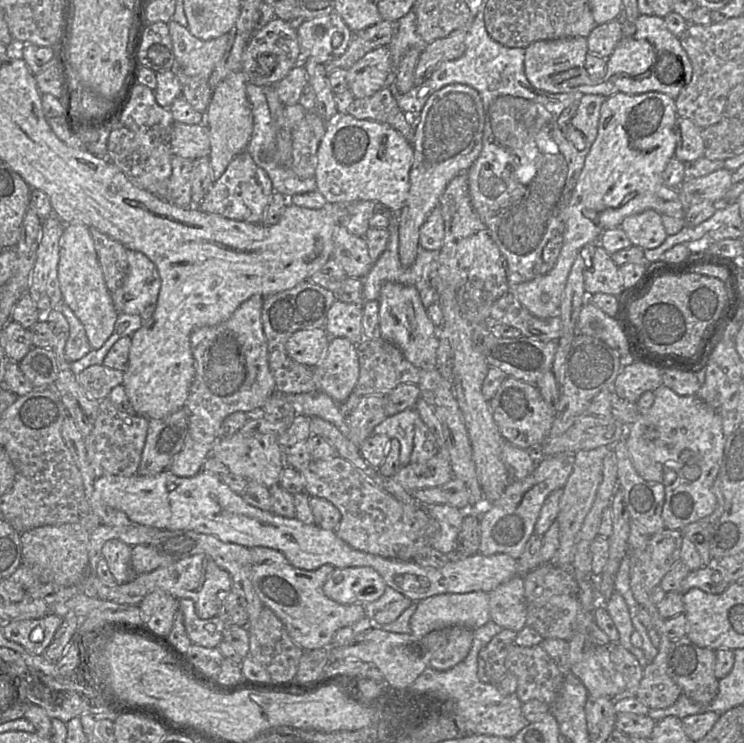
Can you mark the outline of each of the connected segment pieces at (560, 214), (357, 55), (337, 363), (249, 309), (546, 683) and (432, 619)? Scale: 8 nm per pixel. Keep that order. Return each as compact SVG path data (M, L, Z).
M487 4L480 5L473 23L467 29L464 54L458 59L443 62L424 83L415 85L406 93L396 93L396 96L402 111L420 113L429 97L449 84L465 84L480 94L485 111L483 146L476 161L466 171L469 195L473 209L488 228L505 259L511 289L548 273L554 267L563 245L566 209L584 167L589 147L578 150L564 135L578 133L573 125L575 115L563 129L559 125L564 109L575 100L580 100L583 94L549 93L535 88L525 75L525 49L504 46L488 34L485 26L486 6Z
M382 19L354 32L344 54L324 63L326 71L330 73L336 69L348 69L371 50L387 46L395 33L395 22Z
M331 338L322 360L310 367L313 367L317 390L343 404L360 374L357 346L346 338Z
M254 294L251 297L249 297L247 300L242 302L227 320L216 325L203 326L197 328L191 333L190 347L194 359L195 374L191 386L189 388L188 396L183 405L184 407L187 408L189 412L188 432L182 449L172 458L170 464L165 469L171 472L172 474L174 474L175 476L192 477L198 474L201 470L203 470L205 472L214 475L215 477L217 477L222 481L225 478L225 476L230 473L230 469L224 463L222 463L218 458L212 456L210 454L210 451L218 439L218 432L223 420L233 412L237 412L237 411L251 412L254 410L262 409L267 398L275 392L275 380L269 369L267 340L263 331L263 325L261 319L262 305L264 303L264 299L265 297L263 297L261 294Z
M513 645L505 660L508 673L517 678L516 696L524 703L539 700L552 705L560 690L563 674L540 645Z
M473 591L469 593L437 594L420 600L417 609L410 618L412 634L424 637L426 634L449 626L464 626L477 630L490 620L489 593Z

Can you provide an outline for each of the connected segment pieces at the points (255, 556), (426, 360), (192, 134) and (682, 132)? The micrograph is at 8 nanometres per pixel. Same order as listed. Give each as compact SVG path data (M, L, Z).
M249 548L252 558L251 581L263 606L281 620L291 639L305 650L329 648L336 632L367 617L364 604L340 604L328 598L323 586L335 567L324 564L315 570L292 566L283 553L267 548Z
M387 282L381 288L378 304L381 338L398 347L417 368L436 368L436 354L440 345L438 328L430 320L418 290L414 286Z
M174 121L171 132L172 155L195 160L211 152L209 129L205 123L189 125Z
M678 116L674 124L676 135L675 157L681 162L694 161L704 156L703 129L688 118Z

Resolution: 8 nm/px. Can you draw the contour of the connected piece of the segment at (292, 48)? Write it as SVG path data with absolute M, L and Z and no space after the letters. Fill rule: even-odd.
M276 17L252 34L242 54L241 69L247 74L249 83L267 87L282 80L299 63L300 47L296 28L290 22ZM259 54L265 54L267 57L271 54L272 57L276 57L276 64L273 64L268 75L261 75L263 72L256 63Z

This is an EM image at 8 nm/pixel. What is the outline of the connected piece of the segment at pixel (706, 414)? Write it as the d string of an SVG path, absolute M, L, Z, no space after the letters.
M668 387L655 390L652 406L631 425L626 426L626 448L632 464L644 480L662 483L663 466L675 473L675 480L665 486L665 502L662 510L664 528L680 531L684 526L711 515L718 501L714 492L714 482L723 458L726 437L723 434L722 418L707 403L697 396L681 396Z

